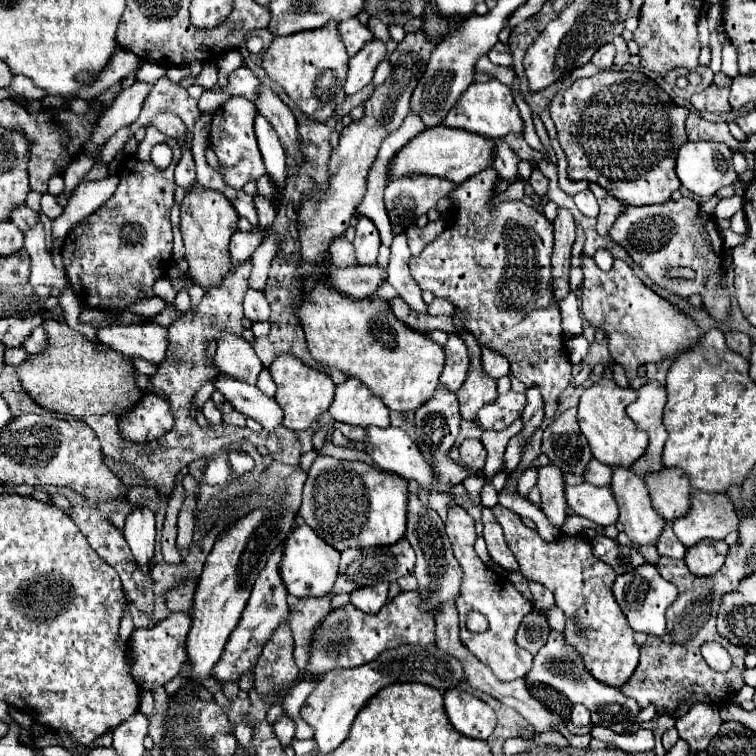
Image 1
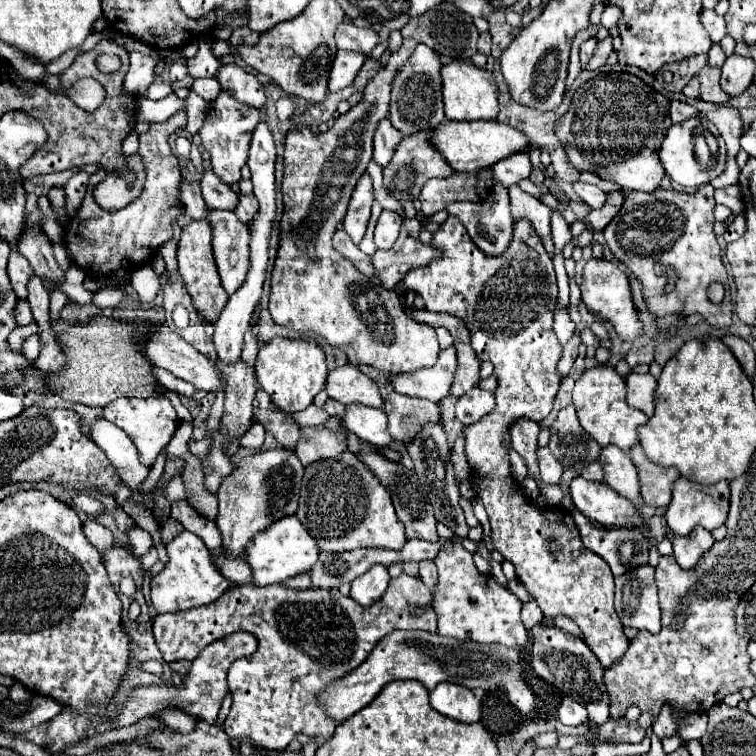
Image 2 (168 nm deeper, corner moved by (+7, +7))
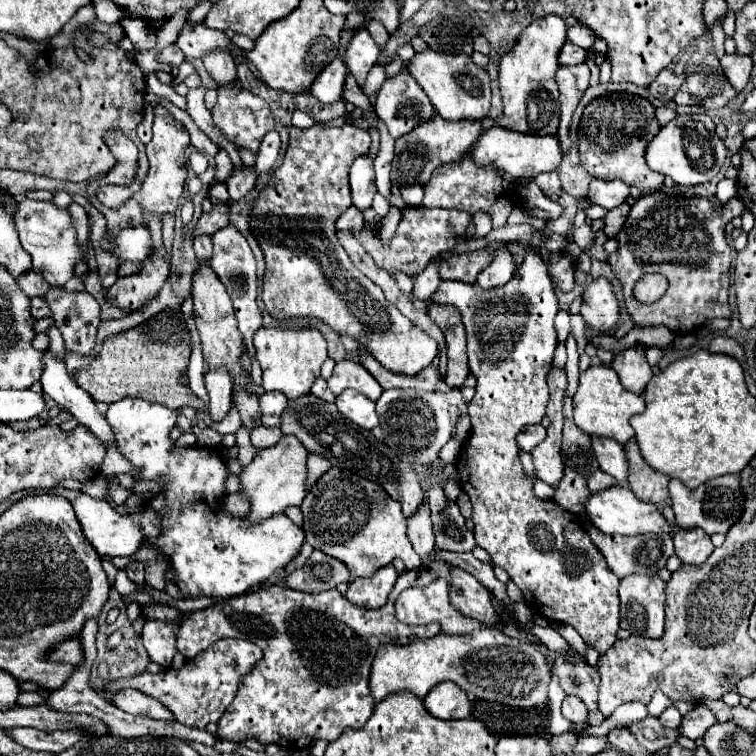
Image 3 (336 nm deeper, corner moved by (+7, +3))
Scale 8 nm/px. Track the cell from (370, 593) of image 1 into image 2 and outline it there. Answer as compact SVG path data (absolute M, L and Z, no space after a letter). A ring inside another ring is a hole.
M374 565L356 581L352 581L350 597L358 601L362 607L370 607L374 601L378 601L384 595L384 591L388 589L388 583L390 583L388 569L382 565Z

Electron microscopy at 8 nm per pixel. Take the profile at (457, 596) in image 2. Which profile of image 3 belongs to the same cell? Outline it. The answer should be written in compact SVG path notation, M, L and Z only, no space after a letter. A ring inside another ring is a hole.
M442 561L434 563L432 565L432 571L436 573L436 581L430 583L428 587L412 587L412 589L406 589L398 601L396 601L396 617L402 621L402 623L408 623L408 625L426 625L430 621L438 621L442 625L442 631L444 633L450 633L450 635L462 635L462 633L470 633L472 629L484 629L484 625L480 625L478 621L472 621L464 615L460 615L448 601L448 573L450 573L450 567Z

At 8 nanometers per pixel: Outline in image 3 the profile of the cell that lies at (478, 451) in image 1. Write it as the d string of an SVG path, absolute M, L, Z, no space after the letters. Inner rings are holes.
M528 253L518 273L504 287L484 291L478 285L442 281L438 291L432 295L432 301L458 307L464 327L468 329L468 365L470 373L476 377L476 395L468 403L472 433L462 447L456 467L460 483L470 485L462 489L472 501L476 545L488 551L494 565L508 571L510 579L524 593L524 599L530 607L538 609L552 621L572 625L588 647L594 647L600 655L604 655L616 641L620 617L620 579L608 569L604 555L592 545L588 533L584 533L584 527L576 517L572 517L572 513L560 509L556 501L544 501L534 495L536 475L528 475L518 459L516 435L522 427L540 423L546 415L546 405L550 399L546 375L552 367L554 349L558 345L554 329L558 299L552 281L548 281L546 265L538 253Z

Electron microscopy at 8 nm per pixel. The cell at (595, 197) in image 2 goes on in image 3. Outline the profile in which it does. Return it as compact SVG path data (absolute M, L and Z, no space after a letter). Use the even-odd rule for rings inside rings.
M594 179L590 183L590 191L588 191L588 199L604 209L614 209L618 205L622 205L626 199L630 197L630 187L624 181L602 181L602 179Z

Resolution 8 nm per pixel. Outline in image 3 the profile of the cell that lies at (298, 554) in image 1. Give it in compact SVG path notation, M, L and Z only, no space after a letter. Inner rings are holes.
M122 399L110 405L106 419L112 425L120 453L132 463L142 479L164 479L166 485L148 505L132 515L120 515L106 499L94 499L86 493L80 493L72 503L78 523L84 529L86 539L100 555L134 557L144 543L152 545L162 555L170 555L170 563L178 573L180 591L190 597L214 595L226 599L242 595L246 589L258 587L258 583L266 581L276 569L288 565L294 559L294 555L302 547L304 531L294 525L284 513L280 513L280 517L268 517L268 521L258 521L256 525L248 525L244 517L232 517L222 505L222 499L226 497L226 479L230 475L226 463L210 447L176 447L176 443L170 439L170 429L176 424L177 416L178 411L164 405L148 403L144 399Z

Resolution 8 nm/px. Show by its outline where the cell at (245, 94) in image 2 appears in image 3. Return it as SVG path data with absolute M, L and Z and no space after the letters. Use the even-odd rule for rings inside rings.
M230 51L206 53L202 63L204 63L204 69L212 75L212 79L220 87L238 85L238 81L236 81L236 59L234 59L234 55Z

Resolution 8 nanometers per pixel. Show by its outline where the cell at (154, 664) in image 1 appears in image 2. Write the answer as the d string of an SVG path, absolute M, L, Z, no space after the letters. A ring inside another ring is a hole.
M400 575L396 579L390 581L390 587L386 589L386 593L380 597L380 601L376 601L374 605L370 605L368 609L364 609L362 605L358 605L352 597L346 597L342 595L338 589L308 589L308 591L294 591L294 589L288 589L284 585L268 585L268 587L256 587L256 585L234 585L232 589L228 589L220 599L204 605L204 607L196 607L196 609L188 609L188 611L178 611L178 613L162 613L162 615L156 615L156 643L158 643L158 649L164 657L166 663L172 663L172 661L182 661L182 659L196 659L196 655L208 645L212 643L214 639L220 639L224 635L230 635L234 631L250 631L258 637L258 651L253 656L247 658L240 658L235 660L228 671L227 682L229 686L230 693L232 693L232 709L222 725L222 729L228 733L228 737L236 737L236 739L250 739L266 749L272 749L272 751L284 751L288 747L288 743L296 737L296 733L306 733L308 737L322 737L322 739L330 739L332 733L334 733L334 727L336 723L326 717L324 709L316 703L316 697L318 693L334 679L338 677L344 677L346 673L350 673L354 667L358 667L368 655L370 651L374 649L374 645L388 633L396 631L396 629L424 629L424 631L436 631L436 613L432 613L432 607L430 607L430 599L432 599L432 593L426 589L426 585L422 583L420 577L410 577L410 575Z

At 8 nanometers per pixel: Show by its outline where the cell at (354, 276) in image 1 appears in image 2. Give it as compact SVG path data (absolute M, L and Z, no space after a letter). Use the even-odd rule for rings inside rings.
M416 217L404 219L400 237L394 243L394 247L388 251L376 251L372 255L374 277L386 289L392 289L396 283L400 283L408 269L428 265L428 261L432 261L438 255L432 245L424 245L418 239L420 233L422 233L422 225Z

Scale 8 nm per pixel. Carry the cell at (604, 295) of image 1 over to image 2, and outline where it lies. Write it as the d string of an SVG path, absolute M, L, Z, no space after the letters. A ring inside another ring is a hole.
M590 259L590 261L586 261L580 291L582 291L584 305L588 305L588 309L598 319L612 323L620 341L632 343L632 341L636 341L636 339L640 339L644 335L644 323L640 321L638 309L634 305L632 291L630 291L630 281L628 281L626 273L620 271L614 261L606 261L606 259Z

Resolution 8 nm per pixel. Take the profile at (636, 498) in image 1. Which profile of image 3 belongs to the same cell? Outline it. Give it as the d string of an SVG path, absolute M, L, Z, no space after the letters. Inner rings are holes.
M592 437L592 449L600 463L600 469L612 475L620 485L624 485L628 477L628 461L624 455L624 447L608 437Z

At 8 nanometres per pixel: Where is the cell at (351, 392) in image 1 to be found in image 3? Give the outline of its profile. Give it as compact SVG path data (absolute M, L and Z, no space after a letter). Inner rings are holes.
M344 359L344 361L336 363L334 373L328 379L328 387L332 389L334 395L352 387L352 389L364 393L372 401L376 401L382 395L382 387L374 381L374 377L362 365L354 363L350 359Z

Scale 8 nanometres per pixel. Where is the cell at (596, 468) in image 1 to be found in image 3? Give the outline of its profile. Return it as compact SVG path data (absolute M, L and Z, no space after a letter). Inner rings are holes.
M600 469L588 479L588 489L590 489L592 493L604 491L604 489L614 487L614 485L616 485L616 481L612 481L612 477L608 477L608 473L604 473L604 471L600 471Z

